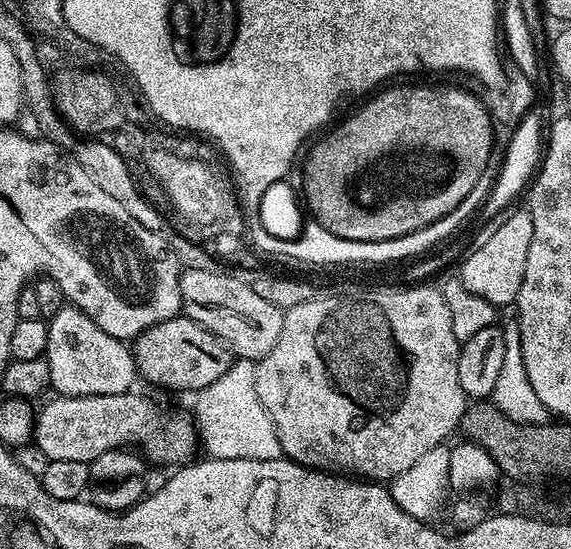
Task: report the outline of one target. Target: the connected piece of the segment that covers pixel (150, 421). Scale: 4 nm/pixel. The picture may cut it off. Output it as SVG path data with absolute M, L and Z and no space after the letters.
M138 391L117 393L116 395L80 395L79 397L51 396L51 401L34 418L33 444L44 453L47 461L56 459L73 459L76 463L94 461L104 451L133 447L141 452L147 462L158 467L179 467L195 460L194 448L200 445L200 438L195 425L189 416L182 413L162 413L154 401L141 397Z

